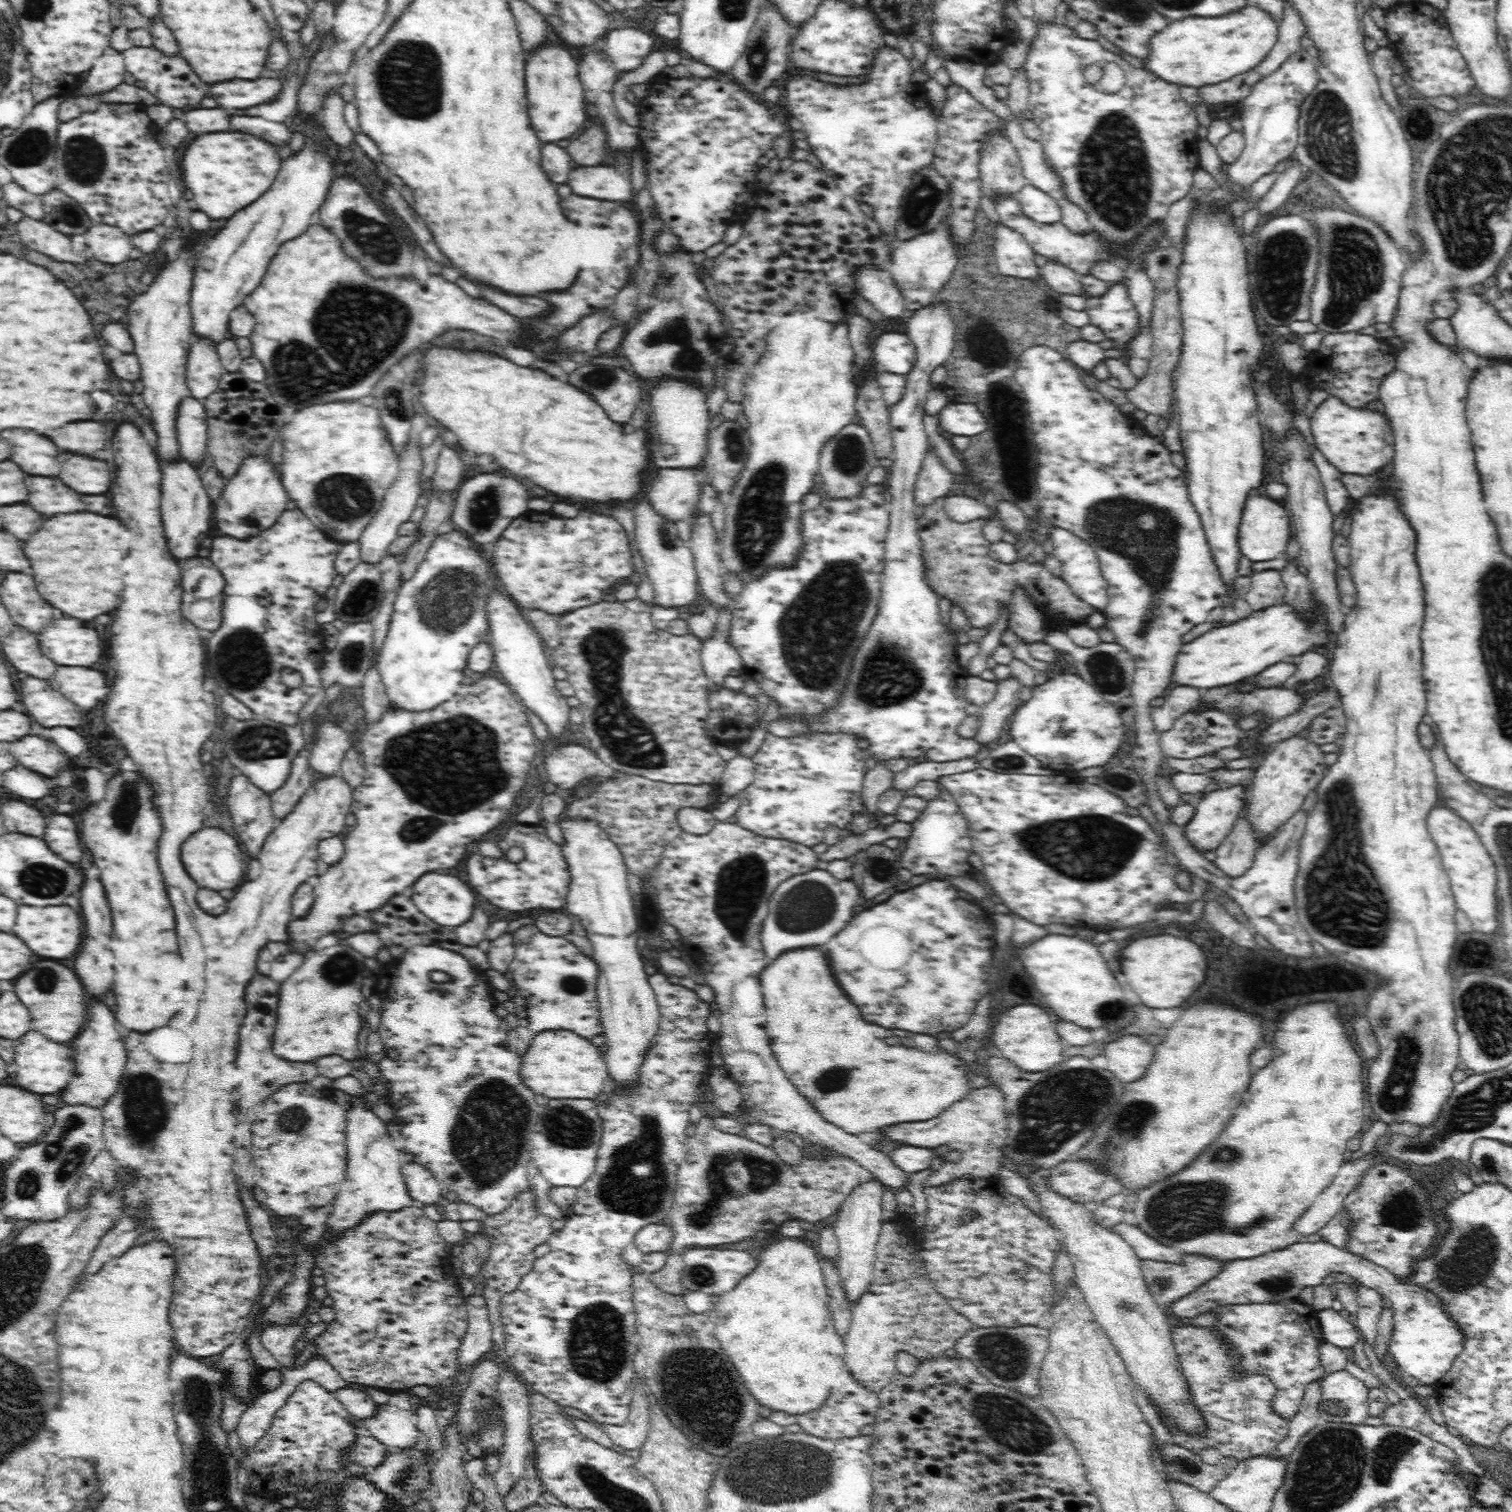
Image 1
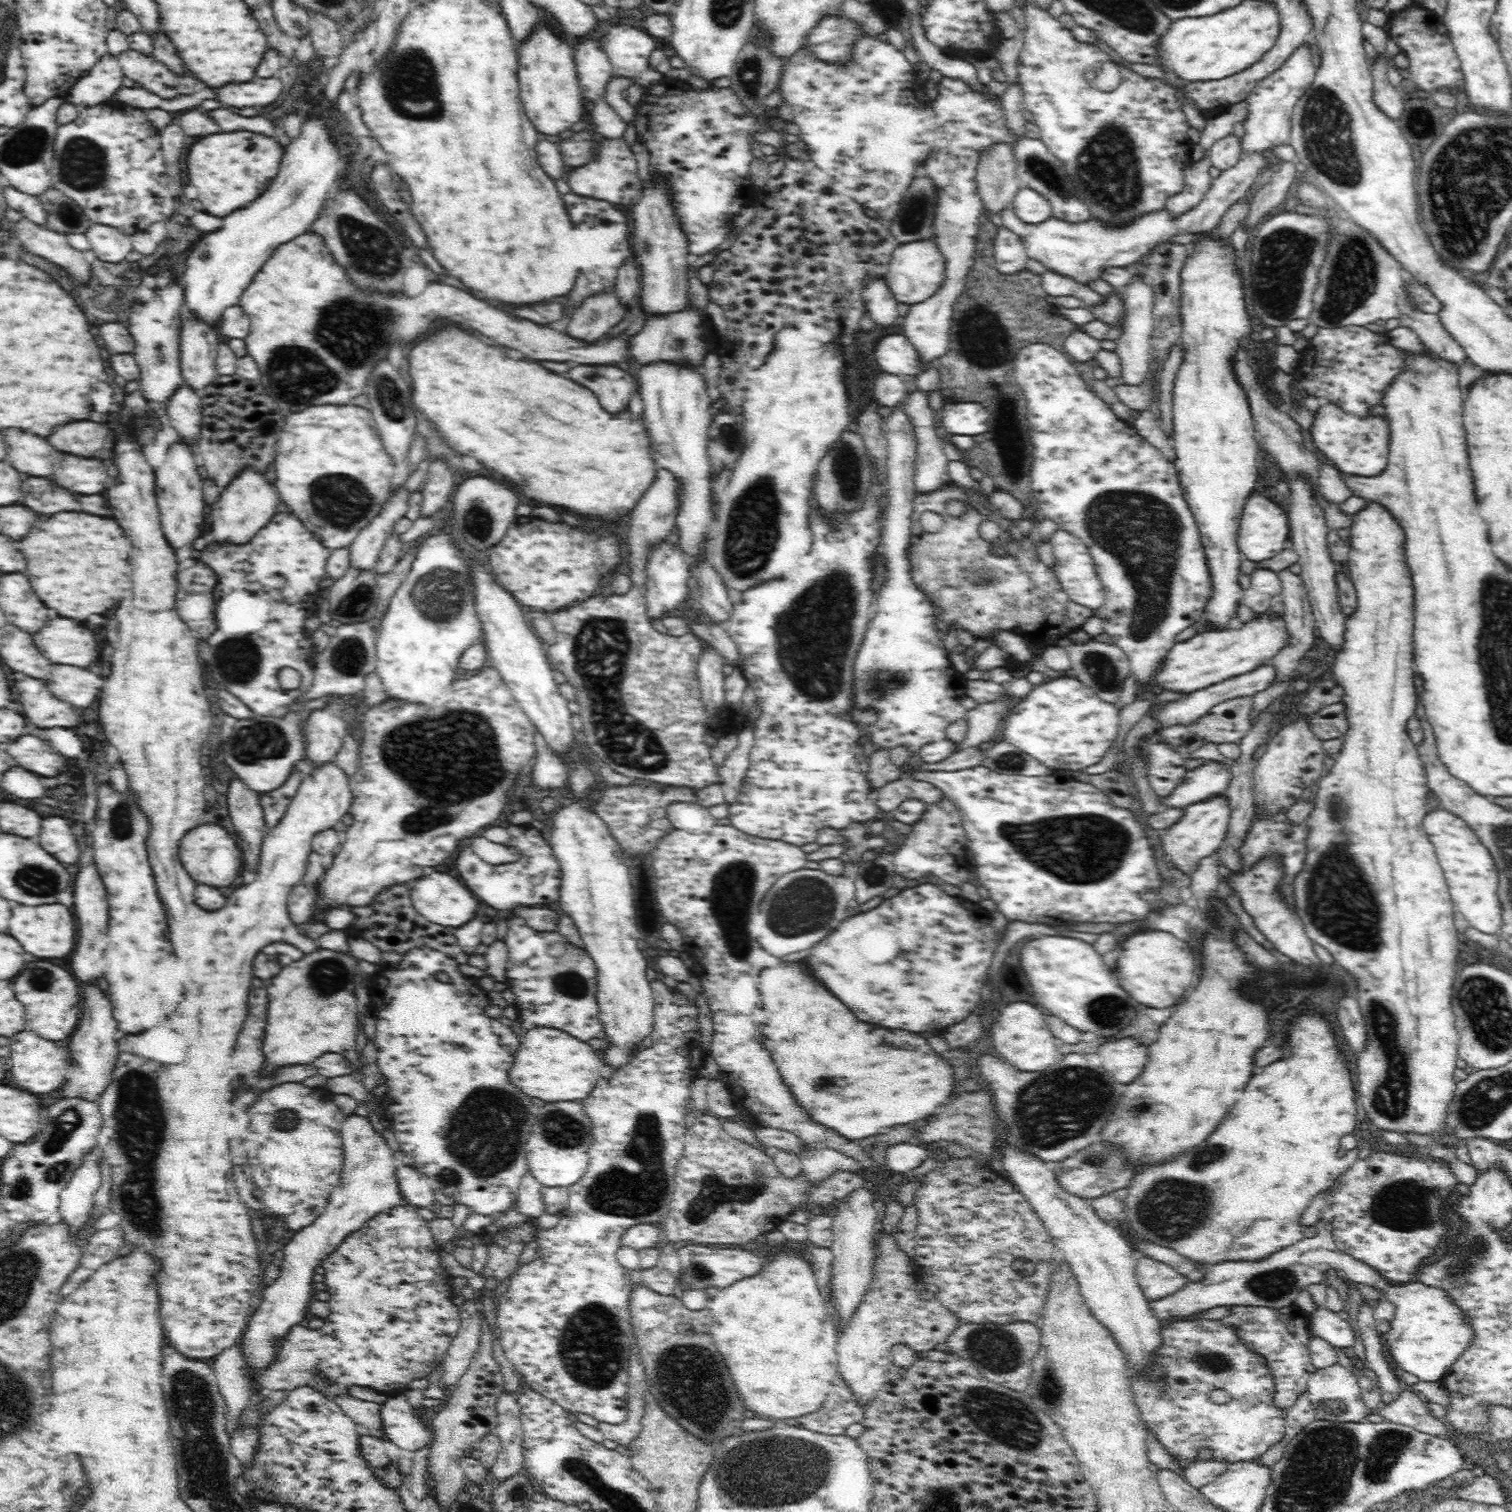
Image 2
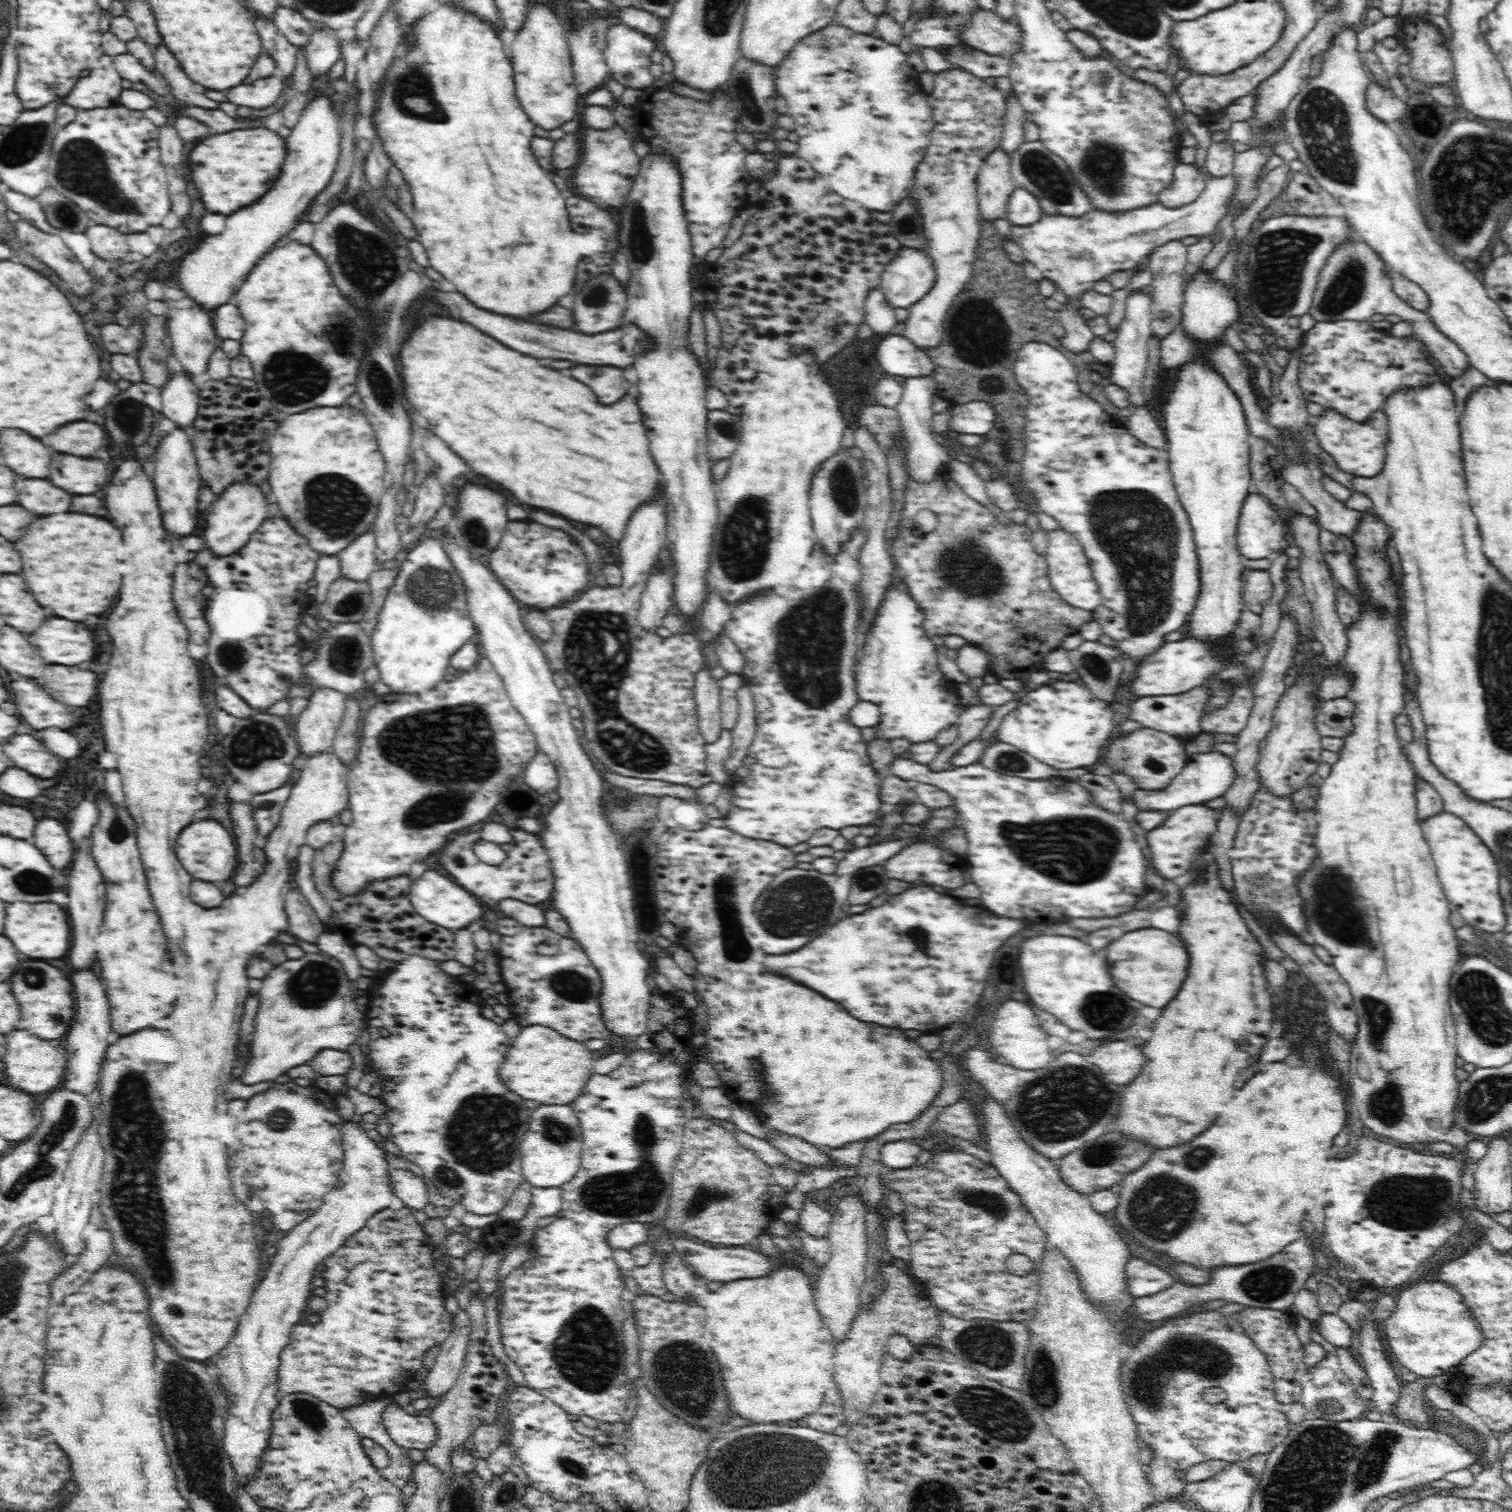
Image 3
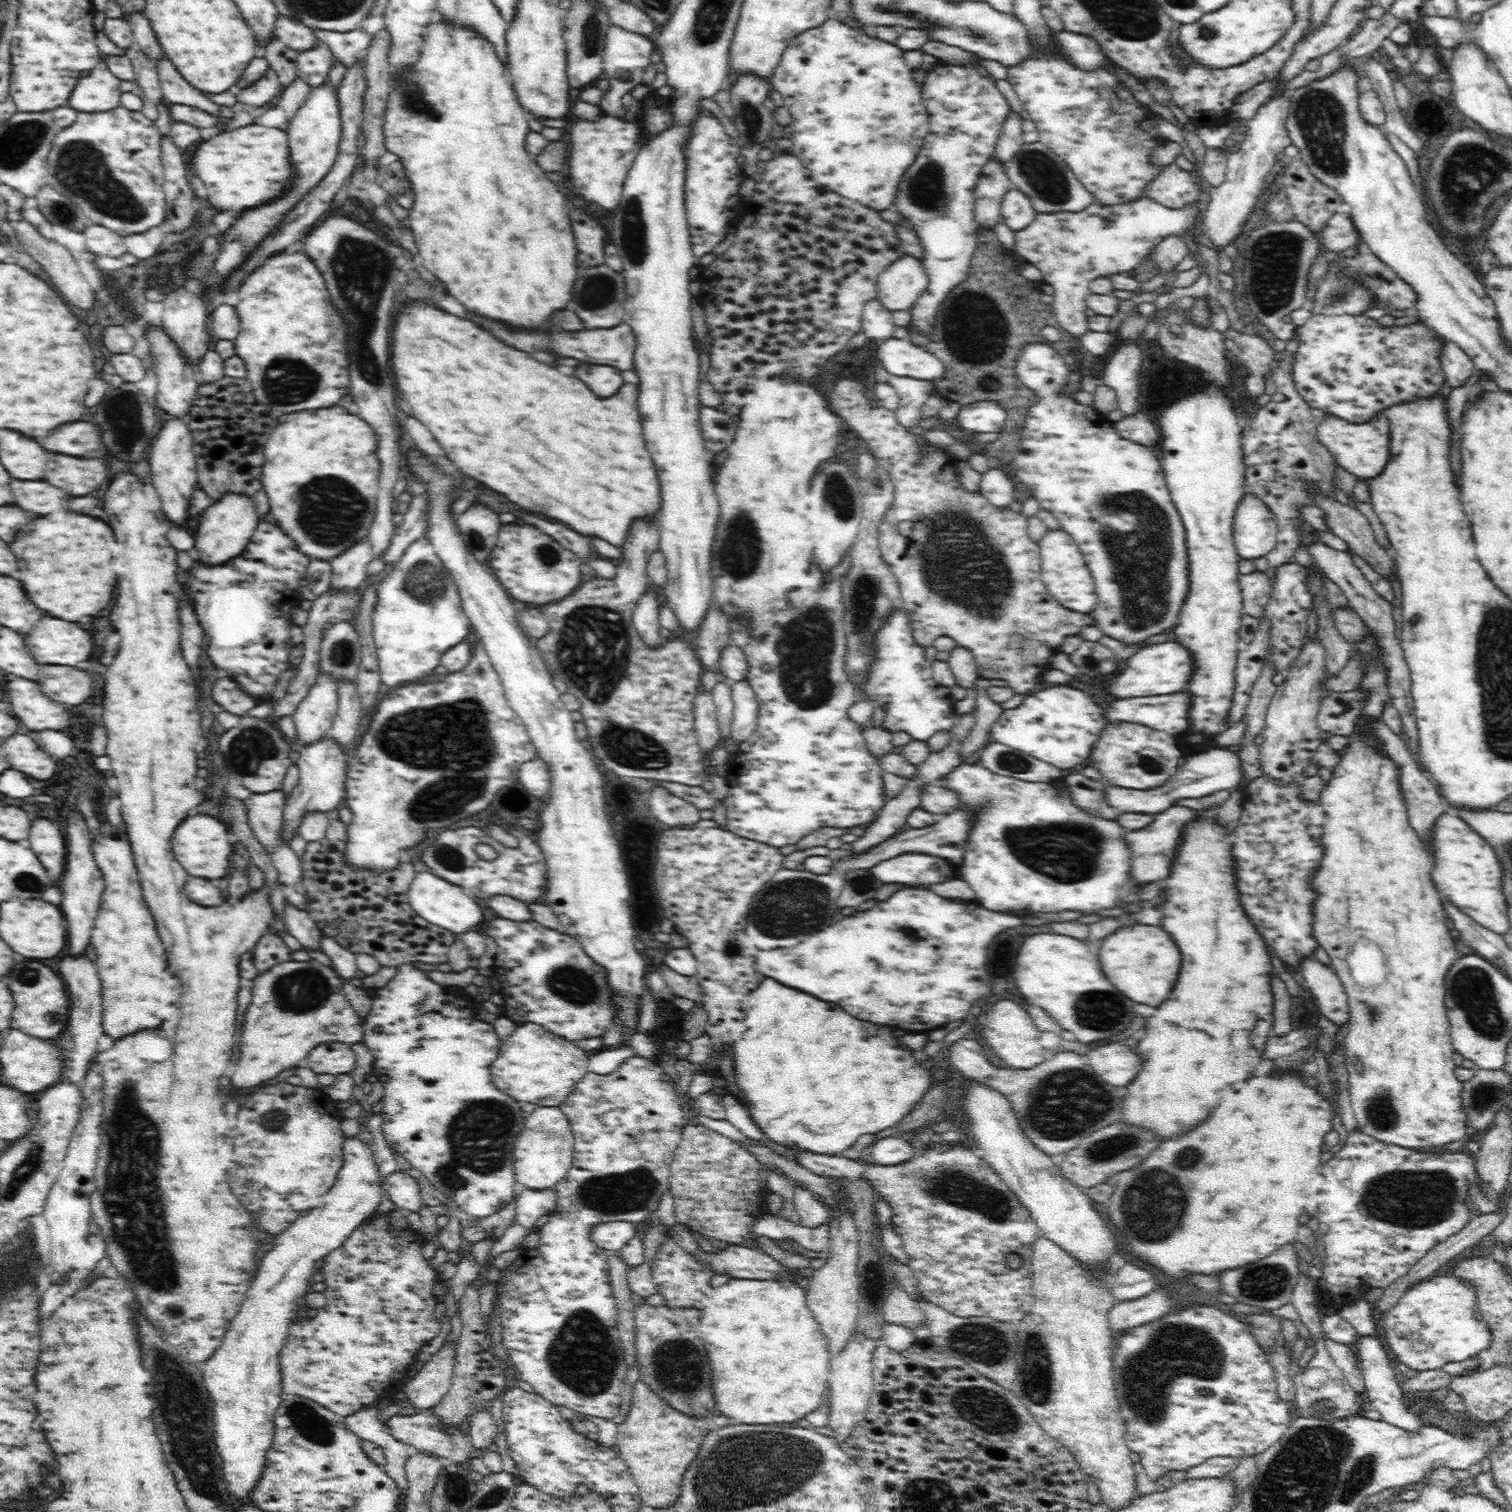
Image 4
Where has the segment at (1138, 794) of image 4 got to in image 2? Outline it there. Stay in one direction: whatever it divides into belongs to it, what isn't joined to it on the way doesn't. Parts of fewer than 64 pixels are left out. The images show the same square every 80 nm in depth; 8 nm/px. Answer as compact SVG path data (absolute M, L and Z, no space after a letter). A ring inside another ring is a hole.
M1205 761L1204 766L1186 771L1185 783L1180 780L1170 798L1163 798L1163 803L1184 810L1190 804L1225 794L1232 775L1228 767L1214 761Z

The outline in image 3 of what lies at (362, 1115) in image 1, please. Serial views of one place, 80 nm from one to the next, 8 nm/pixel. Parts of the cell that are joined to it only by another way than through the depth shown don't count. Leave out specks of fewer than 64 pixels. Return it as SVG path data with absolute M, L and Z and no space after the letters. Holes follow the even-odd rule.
M359 1122L342 1124L342 1146L344 1146L344 1166L338 1176L336 1188L324 1196L324 1206L305 1221L298 1223L288 1234L277 1242L278 1252L272 1258L264 1280L255 1288L254 1302L239 1318L232 1342L226 1350L220 1350L222 1358L213 1358L211 1369L218 1370L219 1382L229 1394L229 1408L225 1412L223 1449L232 1459L236 1480L246 1484L254 1477L261 1464L262 1454L269 1444L272 1428L272 1412L278 1406L276 1400L276 1380L280 1353L290 1342L294 1324L303 1322L302 1312L312 1296L316 1285L313 1280L316 1266L336 1252L345 1242L377 1212L390 1208L394 1202L394 1191L389 1179L387 1152L382 1144L368 1137Z

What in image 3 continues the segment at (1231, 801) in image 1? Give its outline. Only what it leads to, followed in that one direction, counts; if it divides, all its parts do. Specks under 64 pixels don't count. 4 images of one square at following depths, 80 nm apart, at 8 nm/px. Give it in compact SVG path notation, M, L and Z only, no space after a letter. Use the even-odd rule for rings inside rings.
M1192 804L1174 809L1169 817L1158 827L1148 832L1148 844L1152 849L1152 866L1164 878L1182 876L1182 864L1186 864L1186 856L1190 856L1190 848L1198 844L1198 836L1206 836L1206 832L1216 832L1217 822L1222 808L1212 808L1207 804Z

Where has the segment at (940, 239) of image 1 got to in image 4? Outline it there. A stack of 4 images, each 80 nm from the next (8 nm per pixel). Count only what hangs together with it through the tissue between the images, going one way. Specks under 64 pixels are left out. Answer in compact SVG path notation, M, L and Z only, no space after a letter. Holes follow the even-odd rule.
M904 253L878 276L876 297L888 311L909 310L926 290L927 283L922 258Z

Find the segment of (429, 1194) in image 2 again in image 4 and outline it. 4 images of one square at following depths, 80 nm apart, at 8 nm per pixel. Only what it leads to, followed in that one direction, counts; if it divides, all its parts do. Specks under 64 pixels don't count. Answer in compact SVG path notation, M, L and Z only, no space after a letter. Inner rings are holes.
M403 1171L392 1172L383 1179L385 1190L389 1199L396 1208L409 1212L419 1212L422 1202L422 1194L418 1181Z

